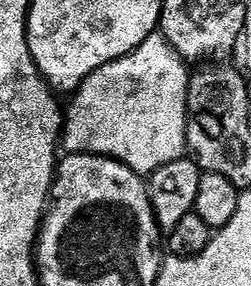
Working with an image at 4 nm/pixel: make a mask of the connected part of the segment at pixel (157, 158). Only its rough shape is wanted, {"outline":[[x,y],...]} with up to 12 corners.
{"outline":[[159,31],[66,105],[63,152],[141,175],[188,148],[188,69]]}

